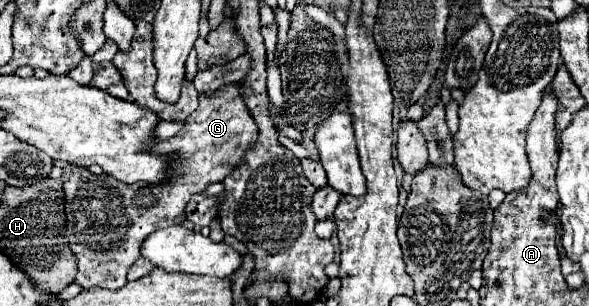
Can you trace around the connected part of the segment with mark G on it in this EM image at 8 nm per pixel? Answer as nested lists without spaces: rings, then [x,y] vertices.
[[[227,83],[221,89],[213,93],[199,95],[199,107],[183,121],[183,127],[177,135],[161,141],[153,147],[153,153],[159,155],[179,155],[177,165],[173,167],[173,175],[169,183],[161,185],[125,185],[119,179],[111,175],[93,175],[87,169],[81,167],[65,167],[63,169],[63,189],[65,189],[65,213],[67,213],[67,241],[71,245],[71,251],[75,253],[79,261],[77,271],[77,283],[83,287],[105,287],[105,289],[119,289],[127,283],[125,275],[129,267],[139,257],[141,243],[157,229],[179,225],[185,221],[185,205],[191,199],[191,195],[201,193],[209,183],[223,181],[237,165],[243,163],[243,157],[247,151],[251,151],[257,143],[259,129],[253,127],[255,119],[249,113],[249,107],[239,91],[239,83]]]

